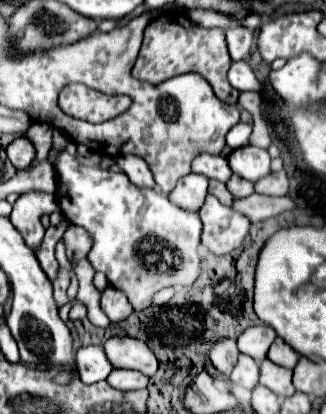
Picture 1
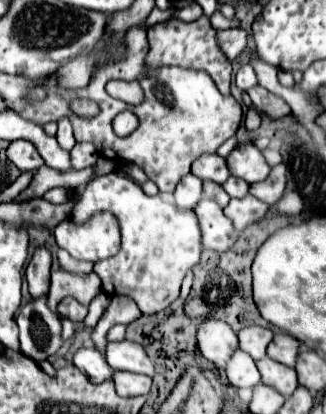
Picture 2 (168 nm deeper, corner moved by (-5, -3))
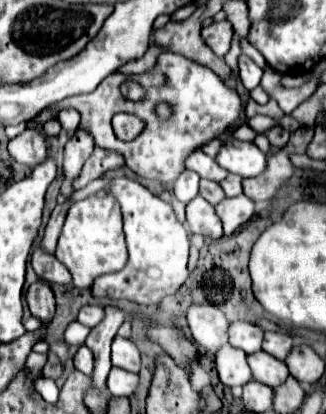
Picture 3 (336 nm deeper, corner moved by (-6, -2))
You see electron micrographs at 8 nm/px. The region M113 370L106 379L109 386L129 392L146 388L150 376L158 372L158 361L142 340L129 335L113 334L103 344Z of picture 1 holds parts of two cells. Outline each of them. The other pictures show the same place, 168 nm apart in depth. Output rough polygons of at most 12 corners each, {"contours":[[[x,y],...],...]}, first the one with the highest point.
{"contours":[[[113,334],[103,349],[113,369],[158,372],[142,340]],[[113,369],[106,382],[129,392],[146,388],[138,370]]]}

